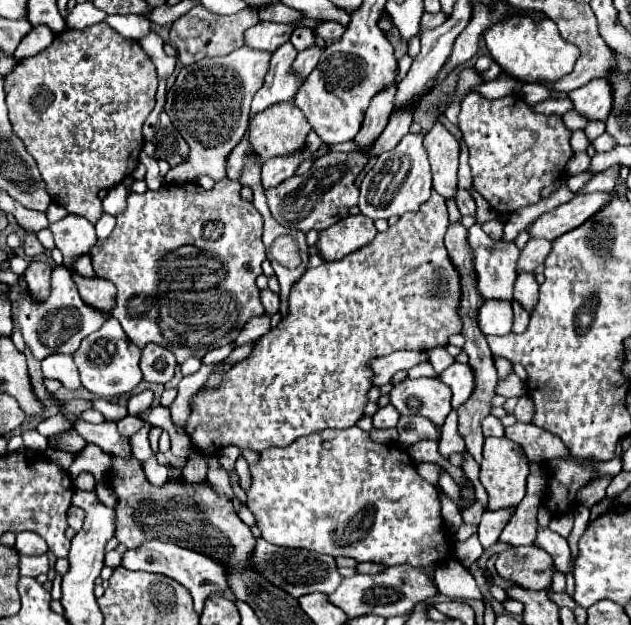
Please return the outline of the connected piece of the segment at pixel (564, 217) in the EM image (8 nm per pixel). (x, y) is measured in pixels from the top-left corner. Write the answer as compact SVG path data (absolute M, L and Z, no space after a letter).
M611 193L575 195L571 201L555 207L553 211L543 213L537 221L533 221L529 233L531 237L543 237L555 241L563 233L583 225L589 217L593 217L593 213L597 213L597 209L605 207L609 201L611 201Z

